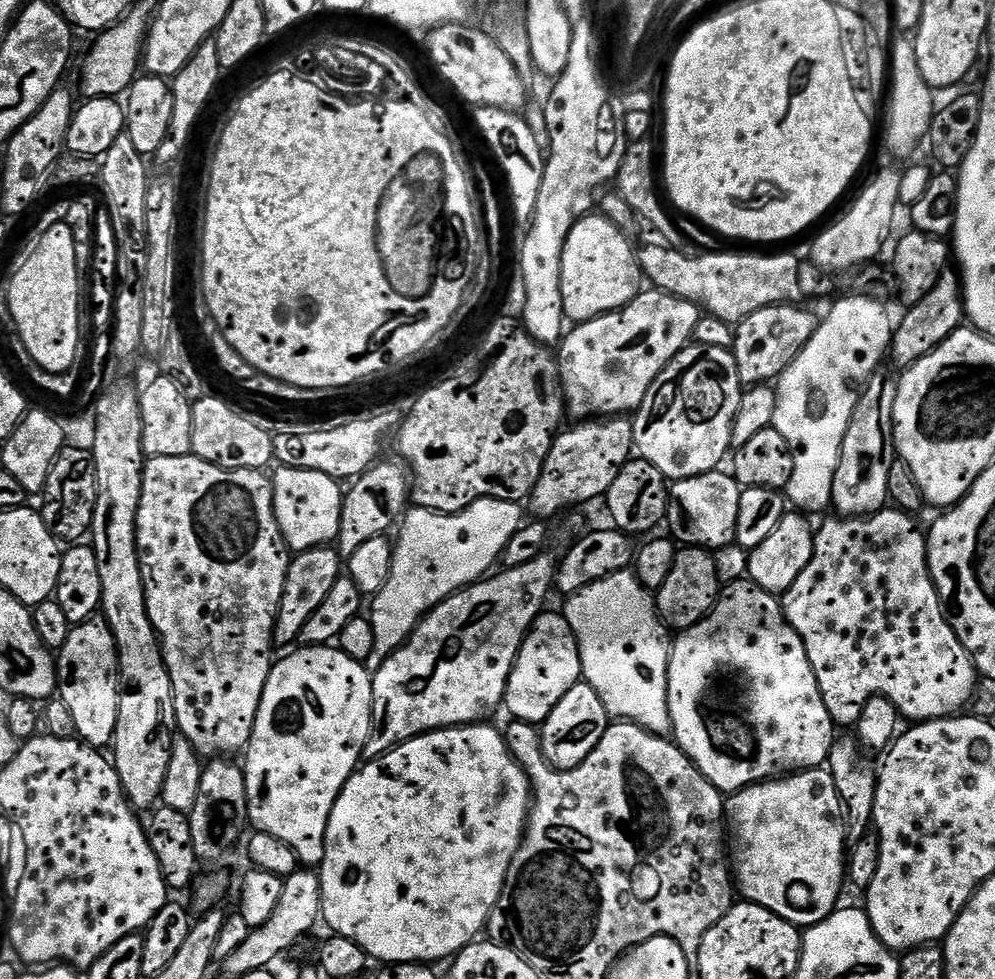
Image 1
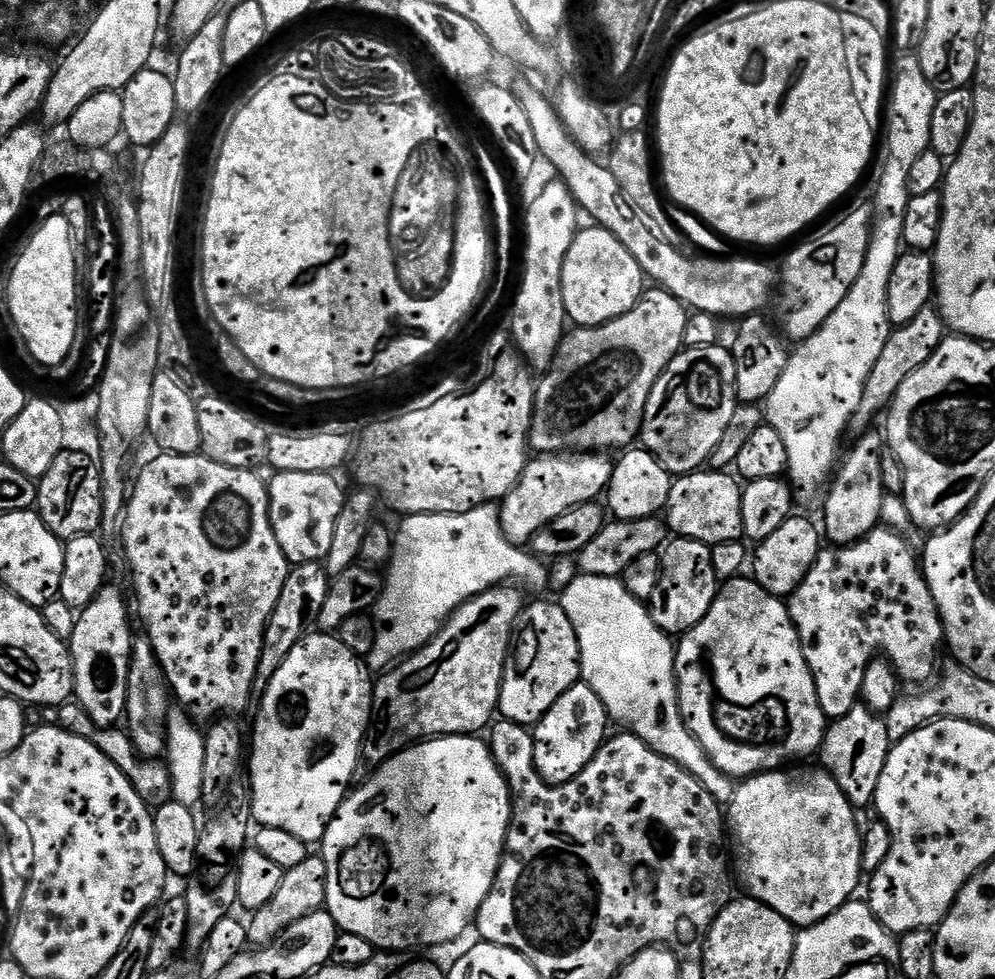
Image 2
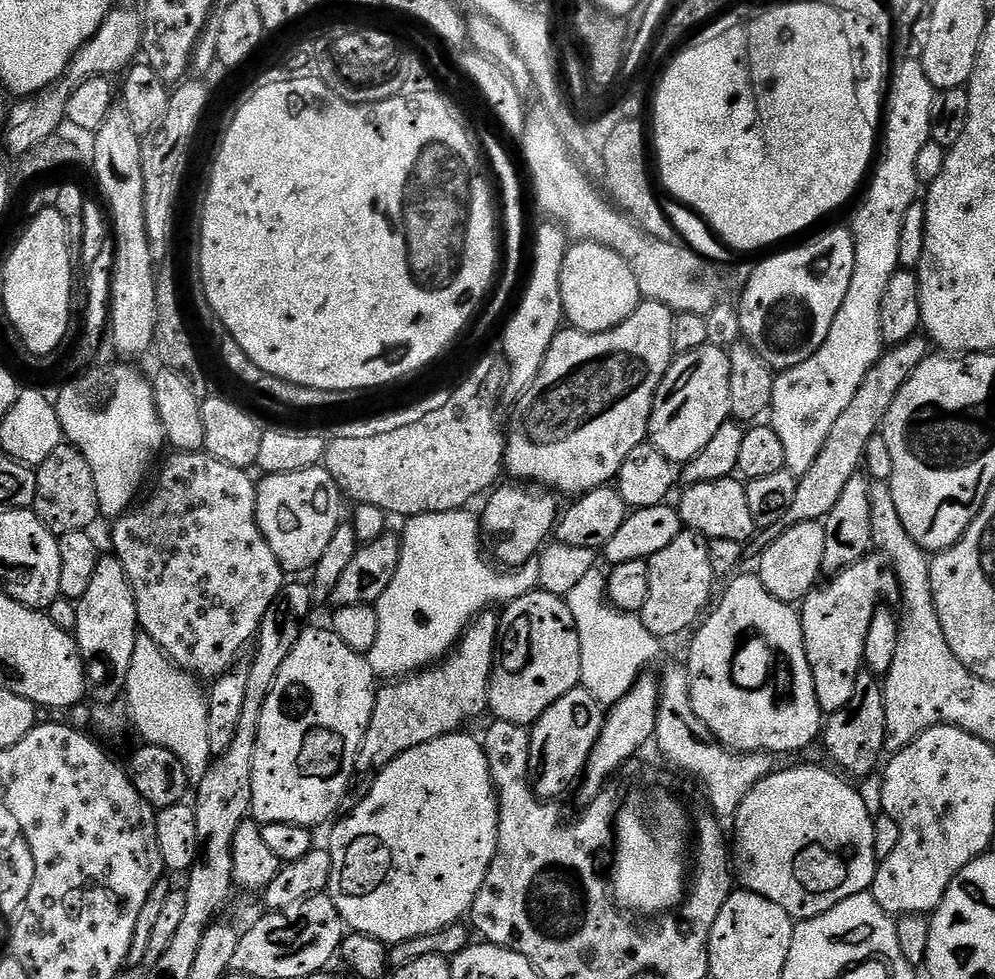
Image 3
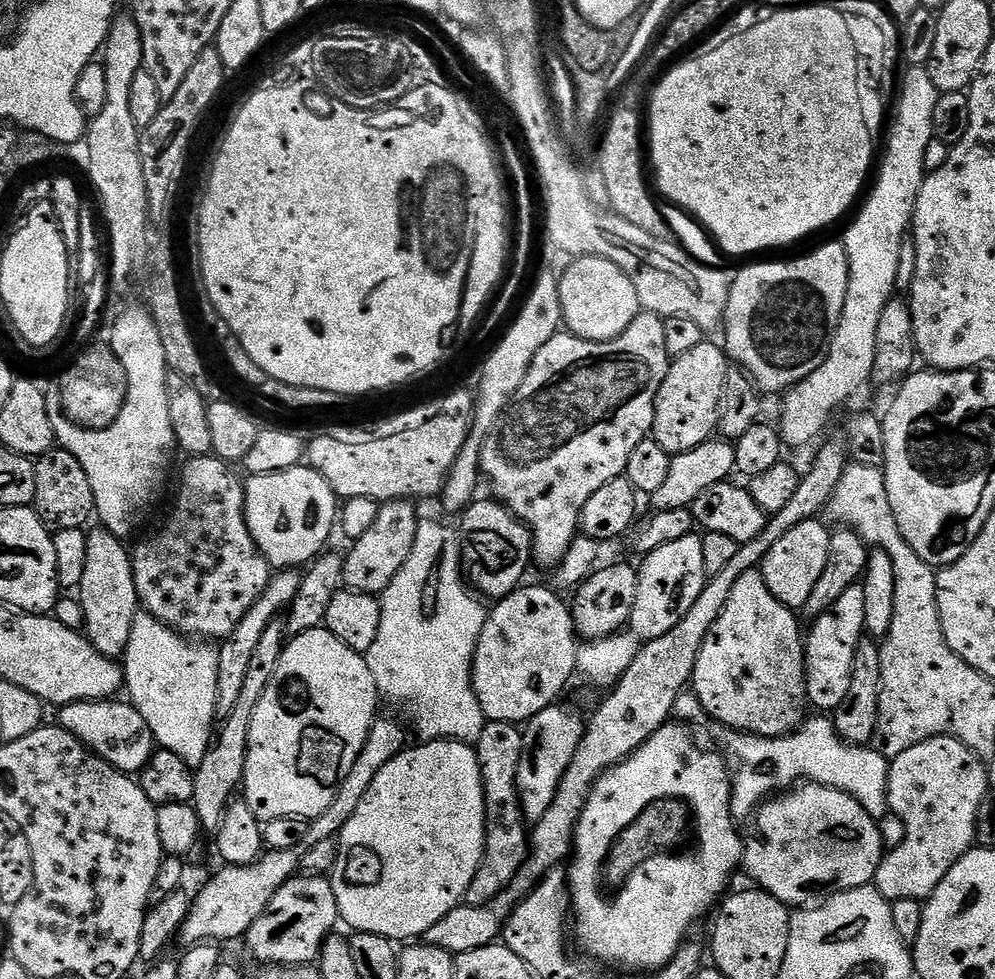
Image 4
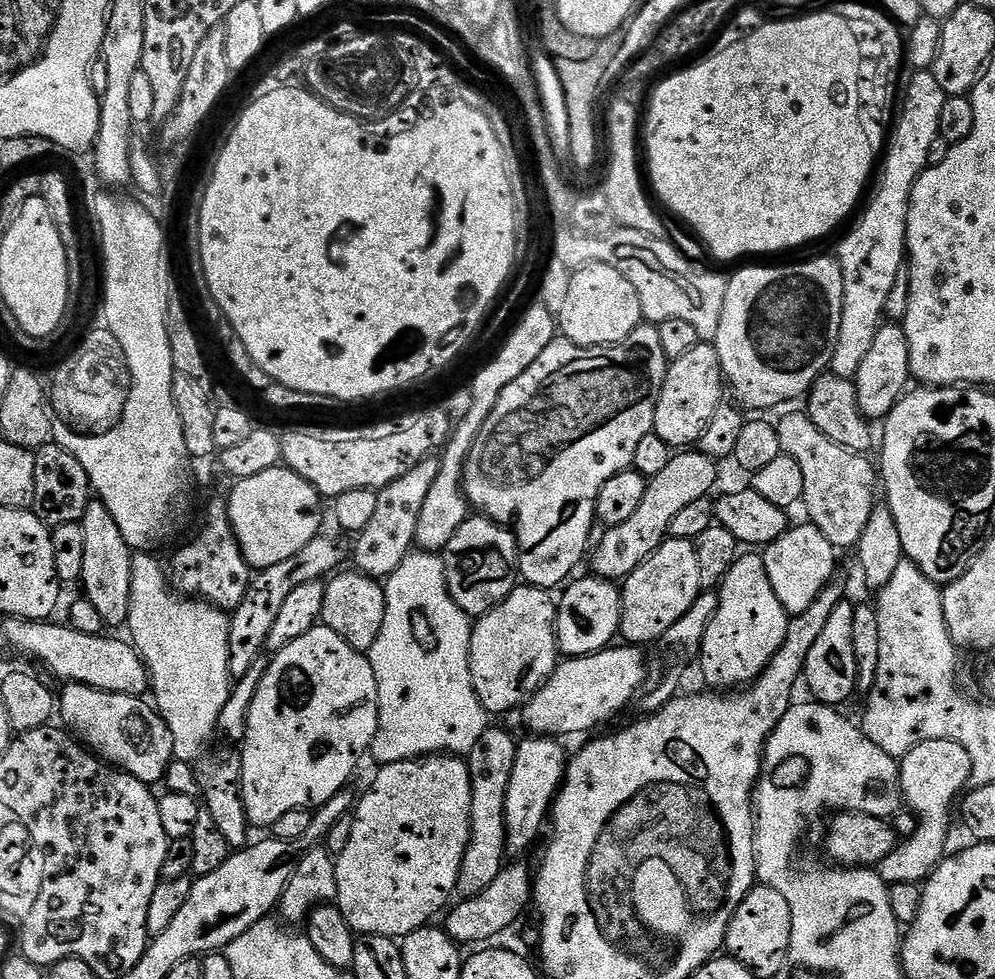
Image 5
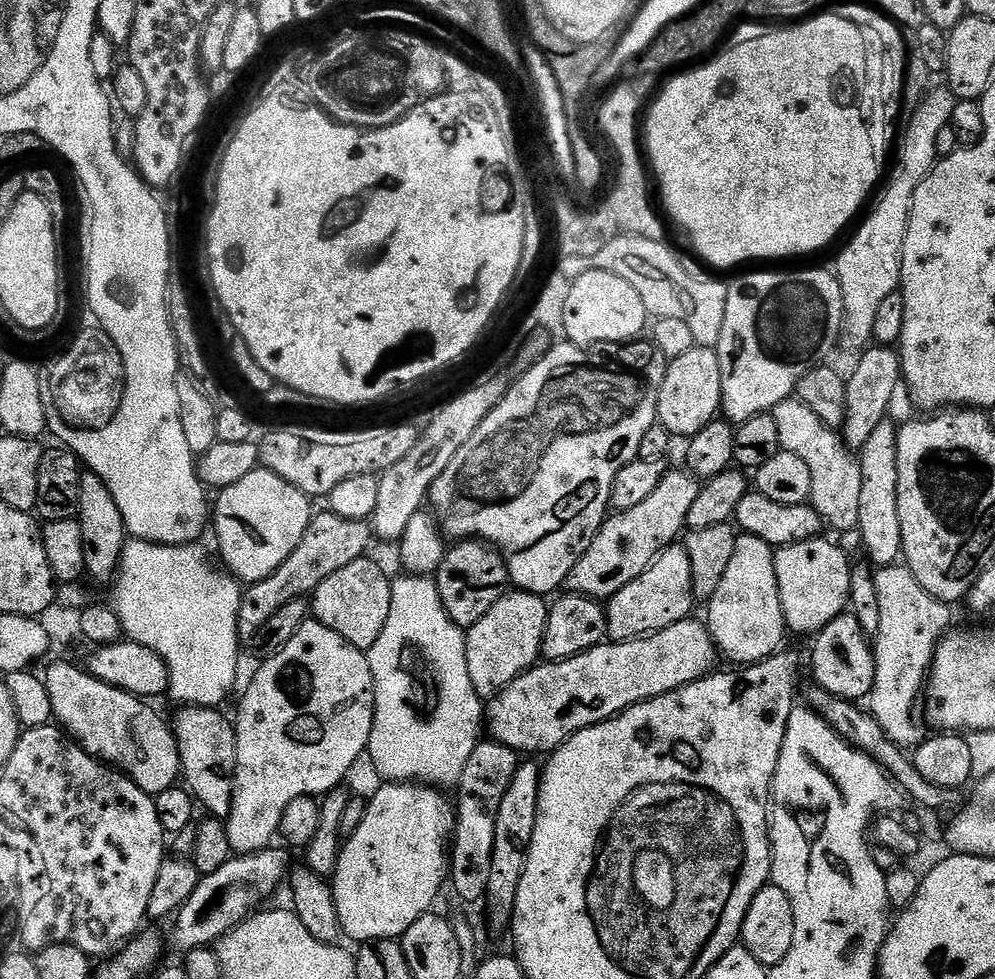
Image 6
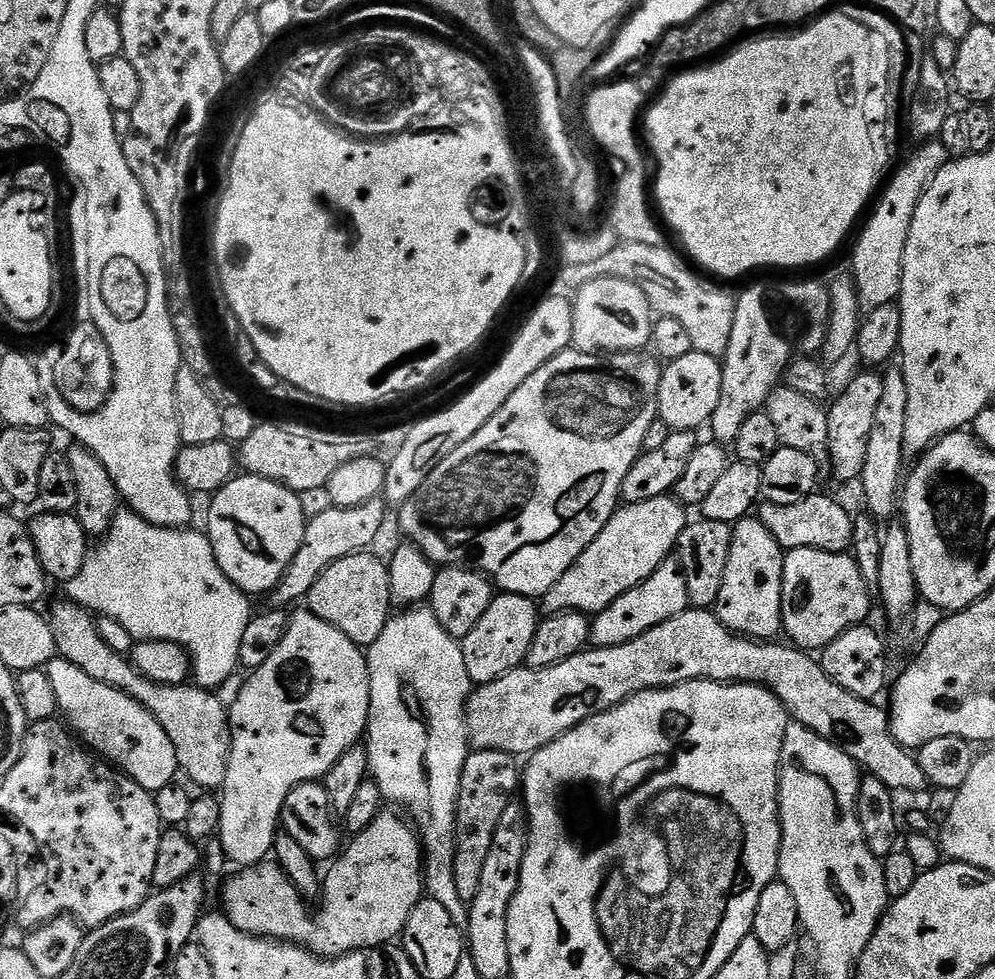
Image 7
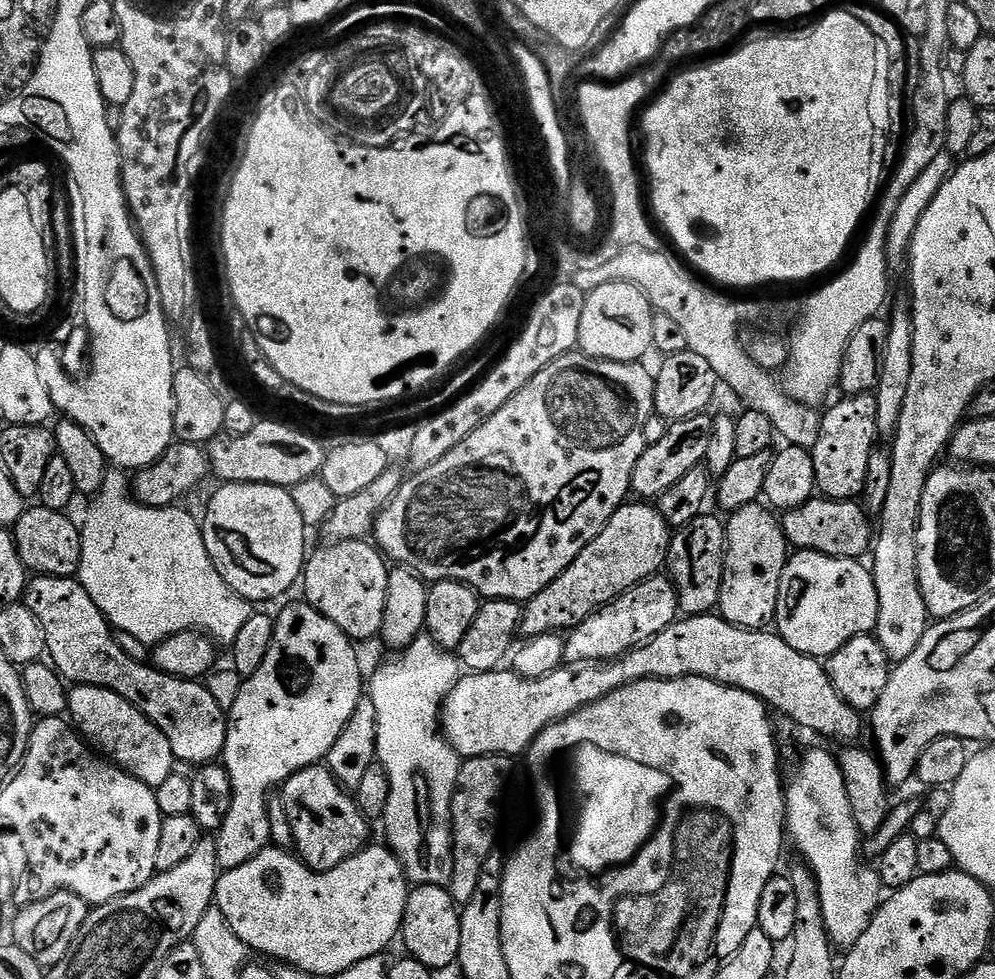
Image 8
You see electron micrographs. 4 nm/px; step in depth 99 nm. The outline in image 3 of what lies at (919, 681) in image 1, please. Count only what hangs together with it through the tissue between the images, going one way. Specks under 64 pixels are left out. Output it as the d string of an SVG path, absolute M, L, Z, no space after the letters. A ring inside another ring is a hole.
M869 554L854 566L843 568L838 575L831 577L828 584L821 583L812 589L809 596L804 597L799 605L802 634L804 635L804 649L806 658L810 662L810 674L814 678L814 694L818 698L821 713L831 714L842 710L846 702L850 702L850 694L854 694L856 676L862 671L864 662L864 647L866 646L866 630L870 630L870 618L874 618L876 609L881 607L884 591L887 588L895 589L898 581L891 571L890 564L885 557L879 554Z

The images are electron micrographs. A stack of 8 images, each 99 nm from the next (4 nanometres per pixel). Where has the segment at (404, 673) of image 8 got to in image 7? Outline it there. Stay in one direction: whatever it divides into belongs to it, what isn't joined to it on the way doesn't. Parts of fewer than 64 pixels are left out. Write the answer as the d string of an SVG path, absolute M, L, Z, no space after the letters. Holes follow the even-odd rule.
M412 606L401 612L404 612L401 616L393 615L389 619L382 634L378 634L378 642L366 648L370 678L370 710L366 729L368 771L382 790L385 801L392 803L393 800L408 807L407 815L414 821L426 853L424 887L427 895L442 902L450 918L454 918L454 926L466 932L469 928L468 905L458 898L458 885L454 883L454 854L458 790L462 766L470 751L466 709L474 685L466 674L466 658L460 649L461 641L442 630L431 607Z

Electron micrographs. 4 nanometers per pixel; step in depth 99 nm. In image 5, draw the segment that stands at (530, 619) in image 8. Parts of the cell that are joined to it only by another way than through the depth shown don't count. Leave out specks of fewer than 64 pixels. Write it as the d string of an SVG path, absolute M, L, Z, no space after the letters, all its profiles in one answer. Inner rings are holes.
M699 450L677 451L670 466L648 480L648 489L634 515L603 533L605 536L601 538L596 553L595 548L591 553L591 571L601 580L623 582L649 554L658 550L662 541L669 539L670 522L678 518L678 510L686 510L690 502L698 502L709 495L708 491L716 484L716 468L717 461L703 456Z

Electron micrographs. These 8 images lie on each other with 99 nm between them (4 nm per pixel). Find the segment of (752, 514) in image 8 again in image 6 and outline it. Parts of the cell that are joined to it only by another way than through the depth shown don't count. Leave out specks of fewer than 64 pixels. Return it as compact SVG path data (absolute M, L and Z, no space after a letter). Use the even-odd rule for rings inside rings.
M747 534L737 535L734 554L730 557L730 564L726 566L726 572L722 580L718 582L718 588L714 591L712 599L707 601L708 620L706 627L712 635L712 642L721 657L729 660L732 666L747 666L757 664L765 660L767 656L774 656L781 651L780 644L786 637L786 625L782 614L782 602L778 590L778 578L776 577L776 558L773 545L762 542L762 538L754 538Z

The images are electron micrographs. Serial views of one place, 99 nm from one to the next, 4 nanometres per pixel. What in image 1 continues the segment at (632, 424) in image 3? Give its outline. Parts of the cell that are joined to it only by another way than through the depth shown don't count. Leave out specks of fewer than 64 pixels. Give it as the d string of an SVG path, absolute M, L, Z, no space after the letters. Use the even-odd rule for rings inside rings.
M642 290L625 308L577 323L573 327L576 329L573 332L571 329L558 345L560 390L564 393L567 415L577 416L577 421L584 422L589 418L611 418L635 413L660 371L688 347L701 315L702 309L688 300L659 290Z

